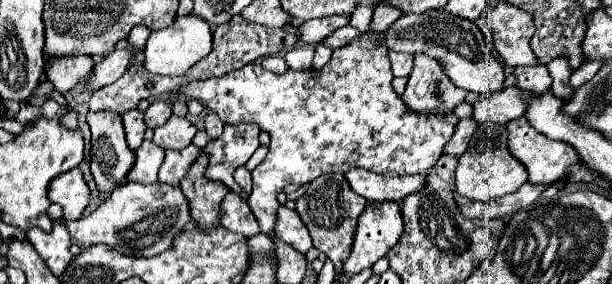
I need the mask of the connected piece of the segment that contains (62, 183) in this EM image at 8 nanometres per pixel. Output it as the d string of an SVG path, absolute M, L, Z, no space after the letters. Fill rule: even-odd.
M70 169L66 173L60 173L50 181L48 185L48 199L52 203L62 205L64 219L74 221L82 217L82 211L86 209L90 201L90 189L80 173L80 169Z

